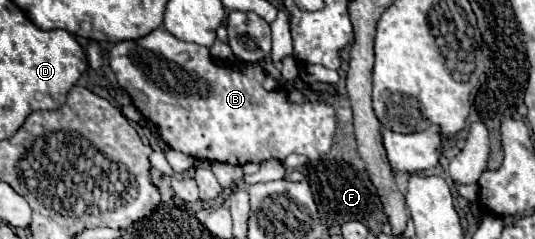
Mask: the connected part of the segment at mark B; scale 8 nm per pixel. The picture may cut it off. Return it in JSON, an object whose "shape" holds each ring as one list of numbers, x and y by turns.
{"shape":[[158,28,138,40,118,42,110,50,110,68,116,74,118,84,130,94,134,106,158,126,164,142,192,158,238,166,244,166,246,162,264,162,270,158,284,162,288,154,302,154,308,160,318,160,328,154,332,146,336,118,334,108,326,100,310,100,302,106,290,104,284,90,268,92,262,88,262,80,266,76,262,68,252,68,250,64,244,70,218,66,212,62,208,48,182,42,164,28]]}

